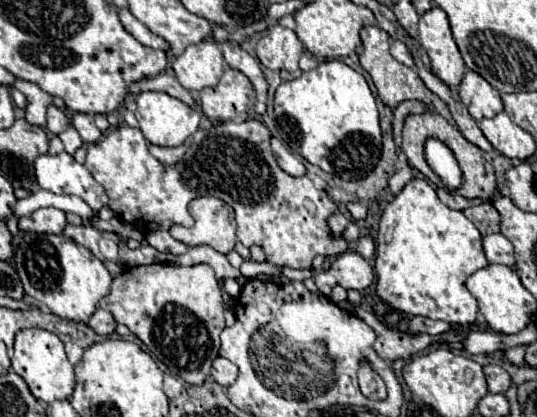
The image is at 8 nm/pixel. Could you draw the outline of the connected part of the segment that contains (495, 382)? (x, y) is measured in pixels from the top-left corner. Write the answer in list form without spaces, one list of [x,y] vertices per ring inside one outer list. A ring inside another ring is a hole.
[[[486,365],[484,375],[486,375],[486,381],[488,381],[488,391],[490,393],[506,393],[508,387],[512,385],[510,375],[498,365]]]

